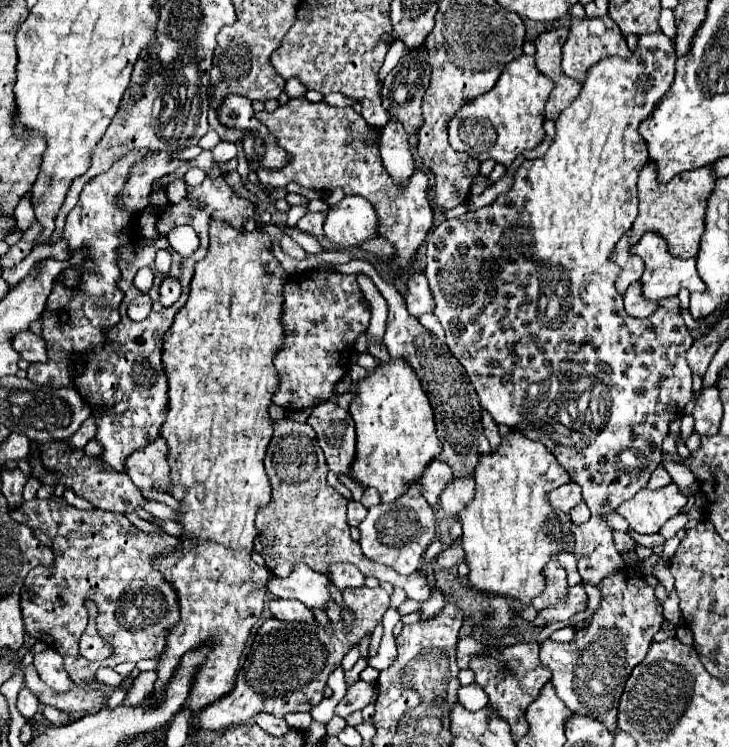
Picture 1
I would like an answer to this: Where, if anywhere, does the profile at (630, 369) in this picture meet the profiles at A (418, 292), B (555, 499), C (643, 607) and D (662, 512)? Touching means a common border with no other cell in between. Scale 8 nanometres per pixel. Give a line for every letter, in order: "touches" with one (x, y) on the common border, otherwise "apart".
A: touches (431, 290)
B: touches (580, 488)
C: touches (608, 574)
D: touches (631, 497)

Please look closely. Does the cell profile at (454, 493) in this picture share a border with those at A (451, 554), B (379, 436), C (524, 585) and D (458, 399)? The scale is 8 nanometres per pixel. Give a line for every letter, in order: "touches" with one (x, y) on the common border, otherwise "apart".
A: apart
B: apart
C: touches (471, 499)
D: touches (463, 475)

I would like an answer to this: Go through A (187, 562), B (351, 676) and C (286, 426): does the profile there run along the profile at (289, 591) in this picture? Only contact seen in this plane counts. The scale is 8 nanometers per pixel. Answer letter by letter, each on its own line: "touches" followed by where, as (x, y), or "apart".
A: touches (267, 582)
B: apart
C: touches (294, 567)

